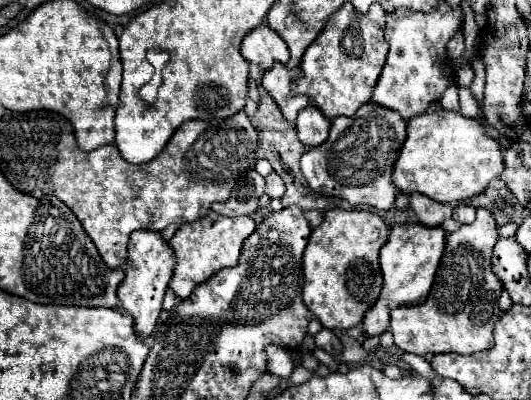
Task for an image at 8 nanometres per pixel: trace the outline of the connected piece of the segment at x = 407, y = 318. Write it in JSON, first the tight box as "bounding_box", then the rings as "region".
{"bounding_box":[391,207,503,353],"region":[[[475,207],[477,219],[461,225],[445,239],[445,251],[425,303],[403,305],[391,311],[391,333],[401,351],[427,353],[479,353],[493,347],[493,325],[499,319],[499,295],[503,291],[491,269],[491,253],[499,239],[495,217]]]}

